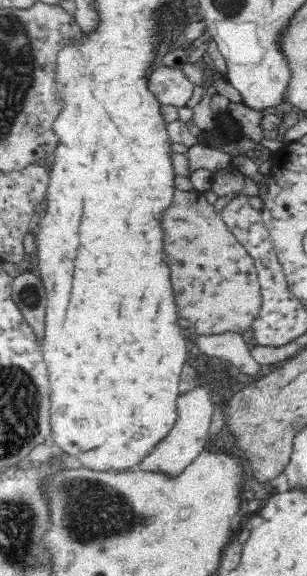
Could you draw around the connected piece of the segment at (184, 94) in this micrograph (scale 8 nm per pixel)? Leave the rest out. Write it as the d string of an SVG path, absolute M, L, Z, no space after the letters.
M162 66L150 75L151 89L163 105L185 107L194 95L195 84L182 68Z

